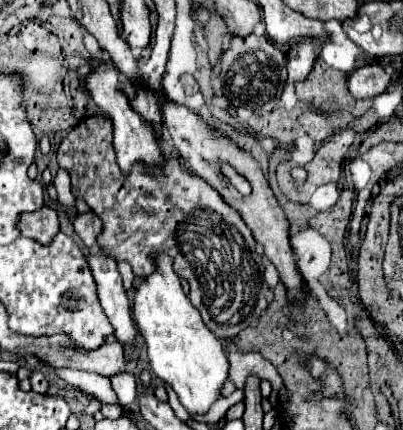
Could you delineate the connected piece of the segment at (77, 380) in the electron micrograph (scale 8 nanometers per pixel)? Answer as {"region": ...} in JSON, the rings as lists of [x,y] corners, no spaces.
{"region":[[[51,366],[51,370],[61,380],[65,380],[67,384],[71,384],[73,388],[89,392],[89,394],[97,396],[103,402],[117,404],[117,396],[115,396],[115,390],[111,388],[111,380],[109,378],[99,376],[99,374],[89,374],[85,370],[75,370],[75,368],[53,368]]]}

